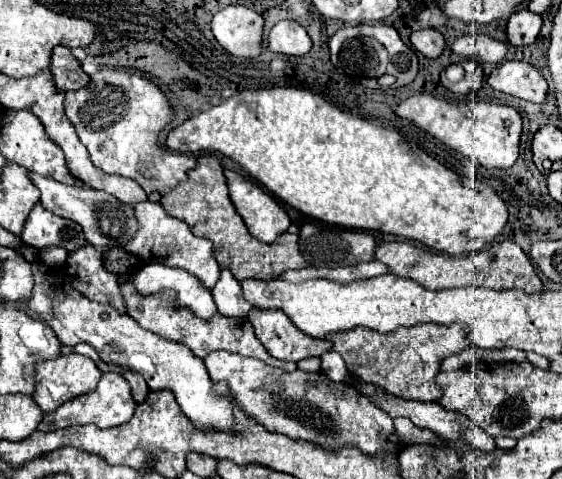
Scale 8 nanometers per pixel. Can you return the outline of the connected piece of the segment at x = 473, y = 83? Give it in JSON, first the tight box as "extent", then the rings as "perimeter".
{"extent":[441,60,483,94],"perimeter":[[[463,60],[463,68],[465,68],[465,78],[457,84],[451,84],[449,80],[445,80],[445,76],[441,78],[443,86],[455,94],[471,94],[481,90],[483,84],[483,66],[475,60]]]}

